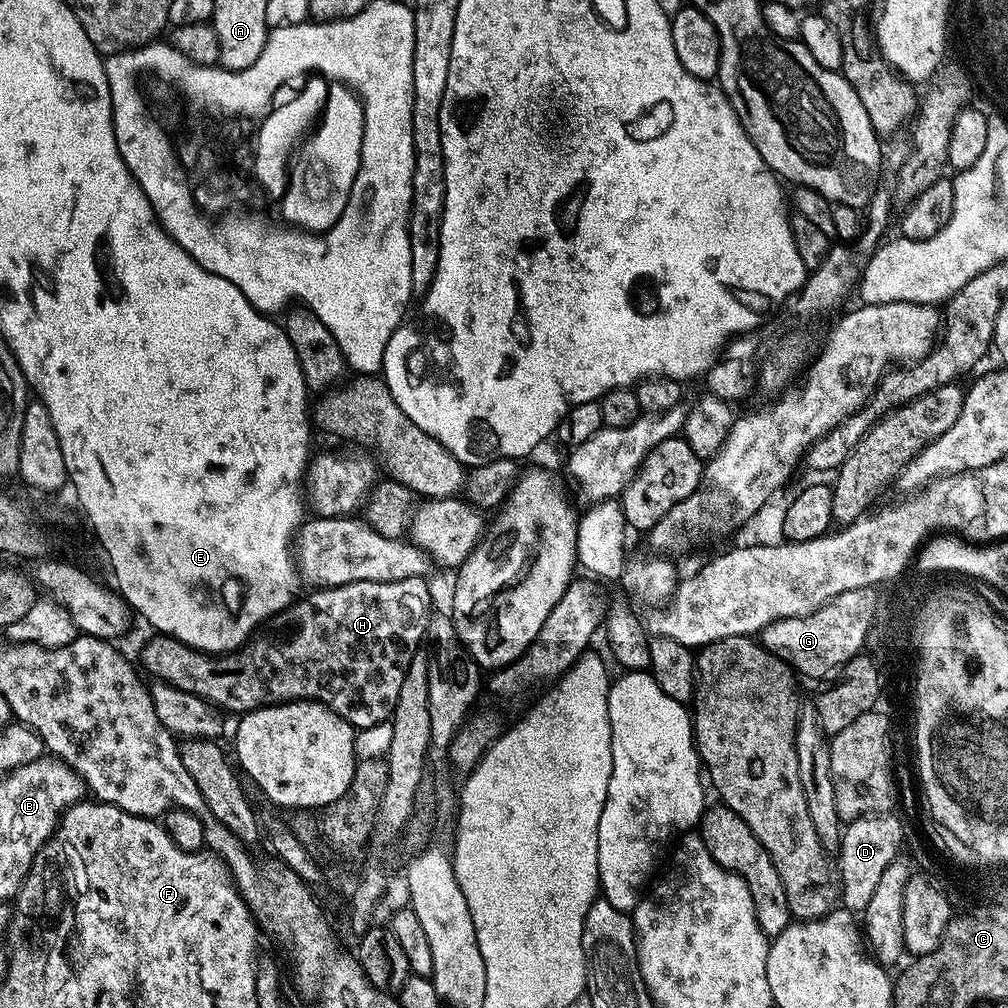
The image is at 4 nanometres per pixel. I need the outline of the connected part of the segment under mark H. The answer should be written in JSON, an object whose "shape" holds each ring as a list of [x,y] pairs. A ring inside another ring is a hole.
{"shape":[[[415,576],[414,578],[402,578],[402,582],[350,582],[346,586],[322,588],[313,591],[311,593],[313,596],[308,596],[305,600],[297,599],[289,604],[288,607],[283,608],[277,616],[267,621],[243,648],[235,652],[225,652],[223,654],[199,652],[197,648],[186,646],[172,636],[156,634],[153,635],[153,640],[144,648],[145,669],[143,668],[143,671],[145,673],[148,671],[150,675],[156,676],[152,678],[155,678],[161,684],[169,684],[178,690],[186,690],[190,694],[201,696],[203,700],[216,705],[217,708],[225,713],[236,712],[235,714],[243,714],[252,712],[255,708],[268,708],[272,704],[282,704],[290,700],[316,700],[327,708],[333,708],[338,715],[346,718],[346,722],[350,722],[353,728],[357,730],[370,728],[376,723],[382,723],[391,717],[392,711],[396,708],[396,703],[398,702],[398,694],[402,690],[402,678],[406,678],[406,670],[410,666],[414,654],[421,647],[420,639],[423,641],[428,635],[428,621],[430,613],[433,611],[433,609],[431,610],[432,596],[428,593],[428,582],[425,577]]]}

